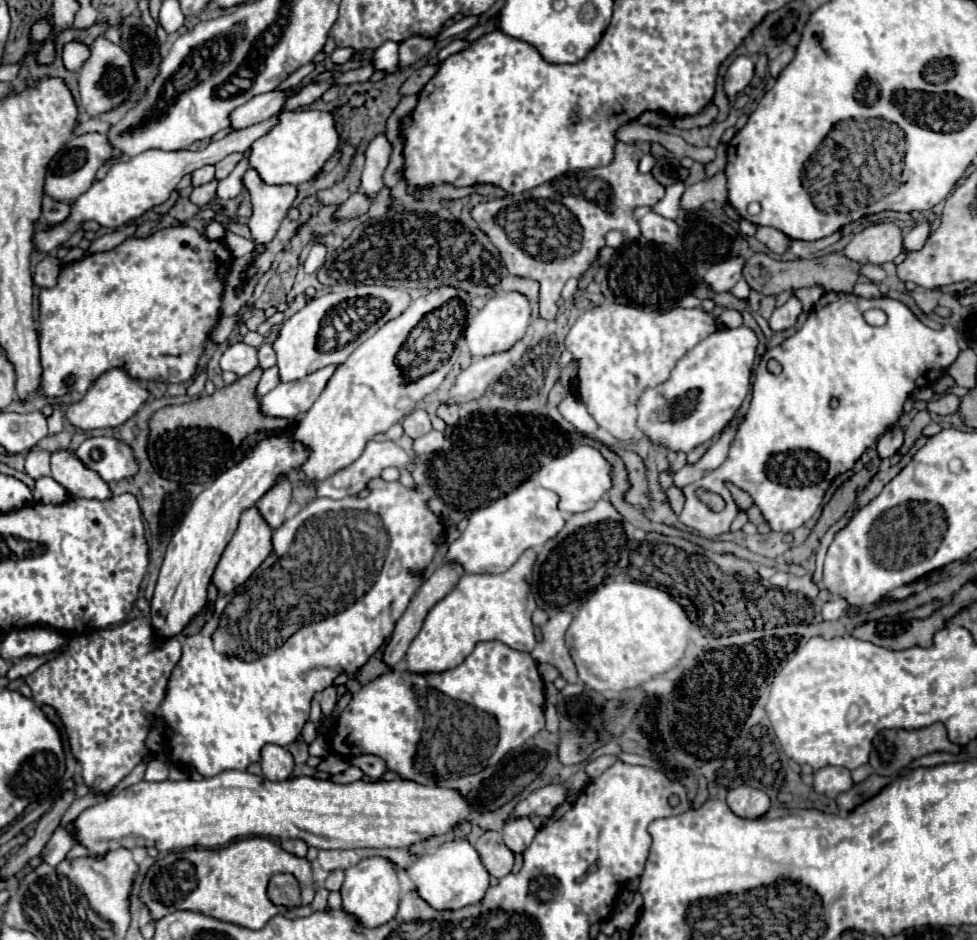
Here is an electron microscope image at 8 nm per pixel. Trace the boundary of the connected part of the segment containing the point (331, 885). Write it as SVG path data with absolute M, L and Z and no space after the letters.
M337 869L337 871L331 871L331 873L329 873L329 877L325 879L325 885L323 885L323 887L325 887L327 891L339 891L341 885L343 885L343 871Z

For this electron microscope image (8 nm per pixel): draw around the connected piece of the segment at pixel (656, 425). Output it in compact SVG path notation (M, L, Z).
M749 327L719 329L695 345L671 371L671 379L647 389L639 401L641 433L673 451L691 451L697 445L721 435L739 411L751 387L757 337Z

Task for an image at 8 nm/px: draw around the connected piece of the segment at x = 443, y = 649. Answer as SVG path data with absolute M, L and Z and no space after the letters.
M527 549L505 573L465 573L455 589L429 611L419 635L413 639L407 651L407 669L411 673L435 673L453 669L465 657L469 657L469 653L473 653L473 647L477 643L493 639L517 651L531 651L537 643L535 627L531 621L531 613L537 603L529 593L533 561L537 561L537 553L533 549Z

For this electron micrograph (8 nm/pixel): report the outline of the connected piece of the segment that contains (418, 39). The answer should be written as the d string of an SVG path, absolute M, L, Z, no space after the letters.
M413 33L413 37L407 37L399 43L399 57L401 57L401 69L405 71L413 67L417 61L425 59L437 45L437 37L425 37L419 33Z

